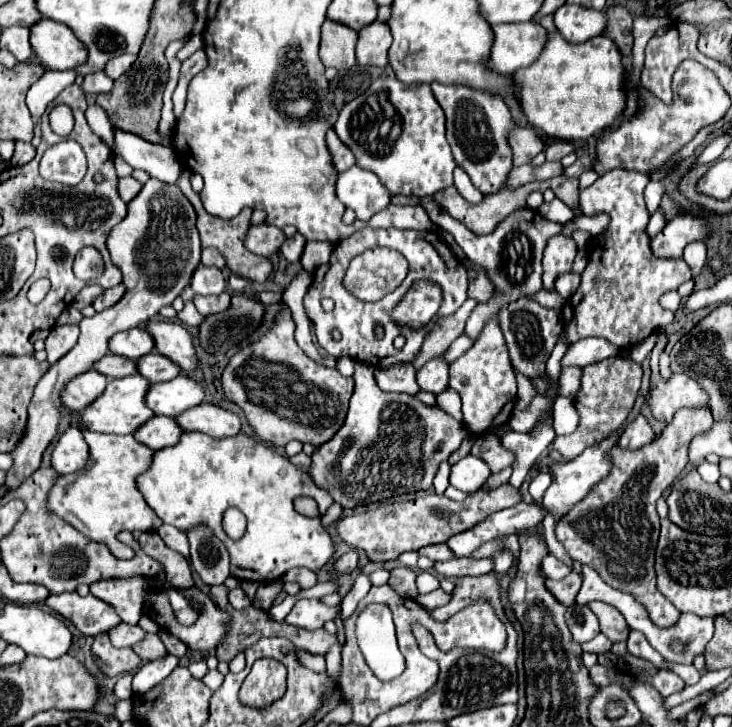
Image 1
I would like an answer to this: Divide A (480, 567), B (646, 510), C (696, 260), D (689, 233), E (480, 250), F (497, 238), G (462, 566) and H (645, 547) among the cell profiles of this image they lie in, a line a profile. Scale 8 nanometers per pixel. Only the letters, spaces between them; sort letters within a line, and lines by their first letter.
A G
B H
C
D
E F

